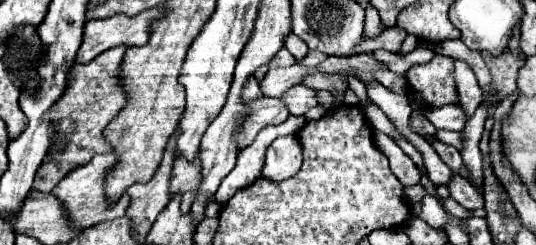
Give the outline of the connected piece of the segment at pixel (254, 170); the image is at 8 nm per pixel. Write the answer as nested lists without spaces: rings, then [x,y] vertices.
[[[288,117],[284,123],[280,125],[268,125],[264,127],[254,143],[248,149],[240,149],[238,153],[238,163],[232,169],[232,173],[228,177],[222,179],[218,191],[216,191],[216,201],[220,205],[224,205],[236,191],[252,185],[260,175],[262,175],[262,167],[264,167],[264,153],[268,149],[268,145],[280,137],[280,135],[294,135],[300,131],[300,127],[304,127],[306,119],[304,117]]]

